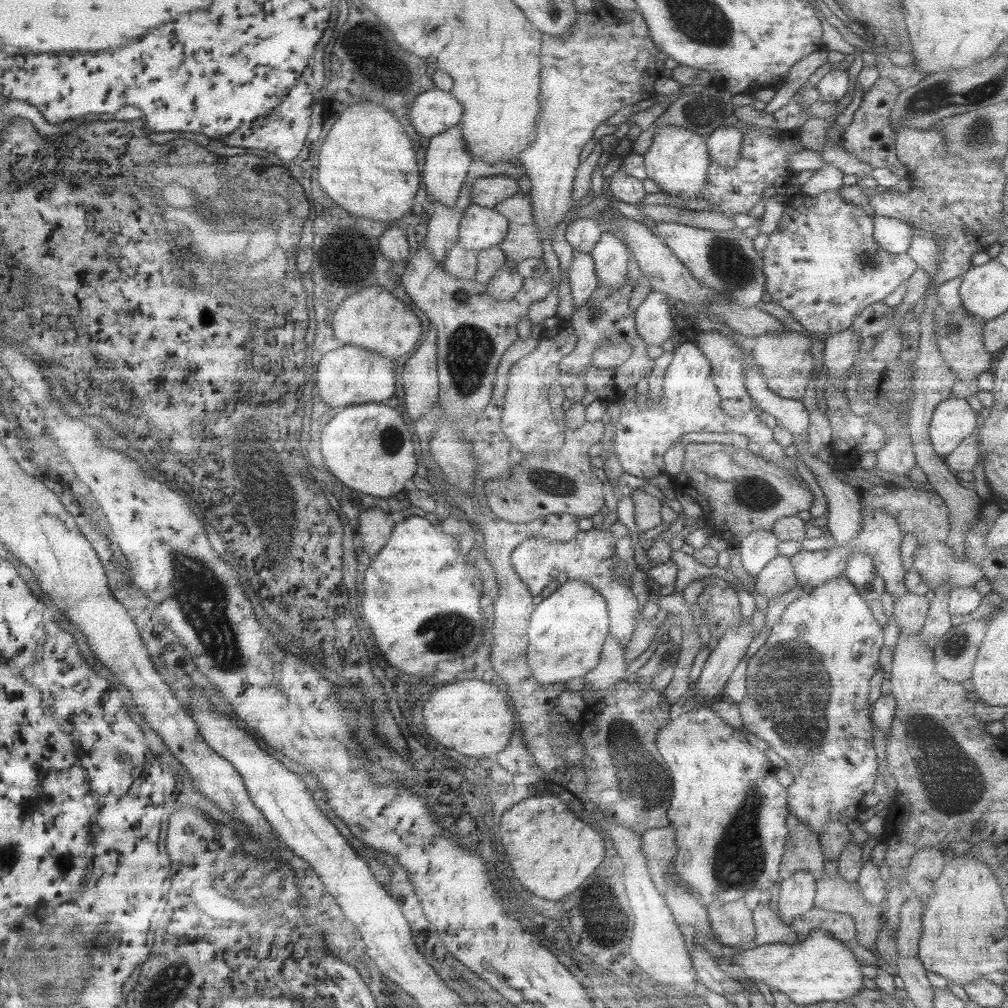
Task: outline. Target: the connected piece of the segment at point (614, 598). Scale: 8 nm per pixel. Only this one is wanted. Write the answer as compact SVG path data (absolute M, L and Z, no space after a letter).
M609 529L579 531L567 542L523 539L511 552L509 560L519 580L533 595L541 592L548 582L563 572L567 579L589 583L603 599L608 616L608 634L619 644L625 644L633 631L633 618L639 613L637 599L627 590L627 566L615 556L615 539Z

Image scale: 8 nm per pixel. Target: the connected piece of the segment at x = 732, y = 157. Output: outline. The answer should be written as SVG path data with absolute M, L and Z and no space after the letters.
M726 124L711 131L705 139L709 162L723 167L735 165L741 151L742 133L741 129Z

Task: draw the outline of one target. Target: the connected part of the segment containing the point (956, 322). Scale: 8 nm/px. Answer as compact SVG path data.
M941 304L933 308L933 337L937 343L940 356L947 369L955 376L956 381L971 383L976 381L979 374L989 371L991 356L982 343L983 324L973 322L973 318L964 312L961 306L957 306L953 312L945 312Z

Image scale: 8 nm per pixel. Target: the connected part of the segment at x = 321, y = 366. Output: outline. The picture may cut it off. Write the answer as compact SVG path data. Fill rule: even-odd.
M341 345L341 348L335 348L321 356L319 364L315 366L313 380L319 398L329 408L349 406L359 402L383 402L394 392L395 378L391 366L394 366L394 362L389 362L375 351L353 345Z

